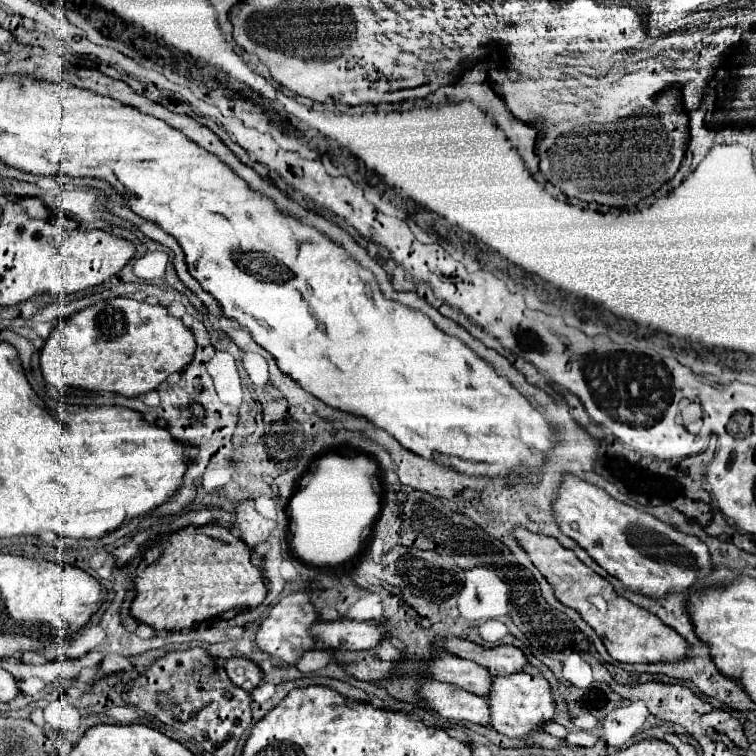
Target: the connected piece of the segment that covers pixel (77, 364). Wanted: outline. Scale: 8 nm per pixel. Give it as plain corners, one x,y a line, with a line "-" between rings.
115,297
107,303
87,307
67,321
61,321
53,335
41,349
43,377
57,387
83,387
91,391
113,391
125,397
139,397
159,387
169,375
181,373
195,355
195,337
179,317
169,315
163,305
149,305
145,301

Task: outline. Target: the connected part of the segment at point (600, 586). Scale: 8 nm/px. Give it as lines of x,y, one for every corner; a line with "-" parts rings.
523,527
515,529
515,537
521,543
521,547
529,553
533,565
545,575
545,579
549,581
549,585
555,589
555,597
581,613
581,617
585,619
585,623
589,623
595,633
601,637
603,645
607,647
607,653
623,663
675,663
677,659
685,659
689,653
689,643
685,643
685,639
681,639
681,635
677,635
671,627
667,627
665,623
661,623
653,613
633,605
631,601
627,601
625,597
617,595
615,589
611,587
611,583
607,579
603,579
601,575
597,575
593,569
589,569
581,559
577,559
577,555
565,547
559,545
557,539
547,537
547,535
533,535

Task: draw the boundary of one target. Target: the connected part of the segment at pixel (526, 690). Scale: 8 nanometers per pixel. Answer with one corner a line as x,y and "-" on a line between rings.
515,673
509,677
495,677
493,689
489,693
489,707
491,707
491,727
507,737
529,737
535,731
541,731
545,723
553,721
557,703
553,699
551,685
545,677
529,675
529,673

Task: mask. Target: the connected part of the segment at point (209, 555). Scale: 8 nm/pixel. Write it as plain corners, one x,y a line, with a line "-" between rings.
221,525
187,527
169,537
169,541
157,541
147,549
143,561
135,571
135,599
131,605
131,615
145,625
151,625
157,633
163,631
183,631
193,629
197,623
211,619
231,619
245,609
255,609
263,603
267,595
267,585
263,581
261,569
253,565
249,547
235,537
229,529

